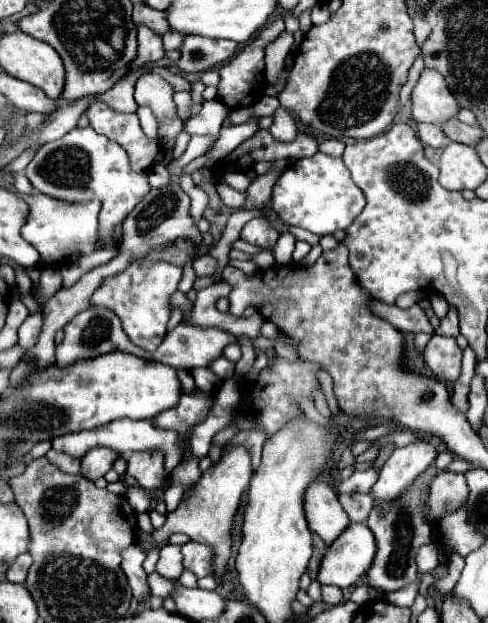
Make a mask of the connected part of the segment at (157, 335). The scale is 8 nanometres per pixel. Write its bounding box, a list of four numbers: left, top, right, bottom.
[91,259,181,351]

